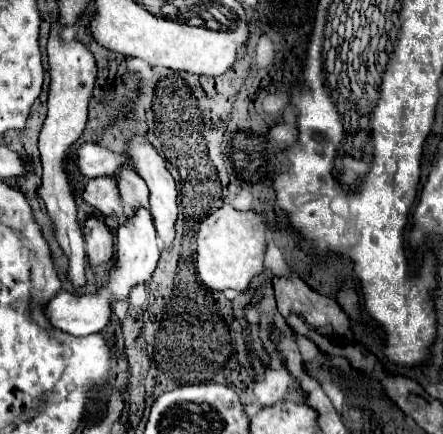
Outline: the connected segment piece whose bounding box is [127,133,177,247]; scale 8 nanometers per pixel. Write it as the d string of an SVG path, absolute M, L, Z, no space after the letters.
M133 133L129 139L127 139L127 157L129 157L129 165L135 173L139 173L141 179L145 179L147 187L149 187L149 211L153 215L153 221L155 221L155 229L161 237L161 241L169 247L173 237L175 237L175 219L177 219L177 187L175 187L175 181L171 177L171 173L167 171L165 167L165 159L157 153L157 149L149 143L147 137L139 135L139 133Z

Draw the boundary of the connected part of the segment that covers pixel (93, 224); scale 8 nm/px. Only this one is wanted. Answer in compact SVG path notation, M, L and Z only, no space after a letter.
M89 217L83 225L83 235L85 235L85 249L87 249L87 259L89 259L91 269L111 261L113 237L101 219Z

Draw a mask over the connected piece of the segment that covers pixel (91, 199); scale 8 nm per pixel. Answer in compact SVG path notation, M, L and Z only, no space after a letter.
M111 177L89 179L81 191L81 201L91 205L101 215L123 215L121 203L117 199L117 187Z

